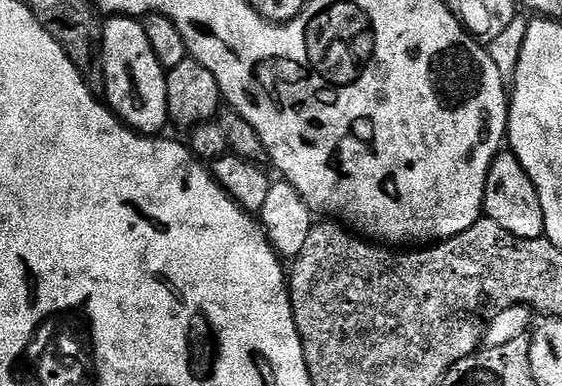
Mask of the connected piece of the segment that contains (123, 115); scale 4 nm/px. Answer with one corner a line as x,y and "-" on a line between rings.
111,16
103,22
103,90
108,107
118,116
120,122
127,123
132,130
144,136
159,136
164,133
163,125
168,125
167,117
167,71
153,56
149,48
149,36
145,36
142,21
130,16

